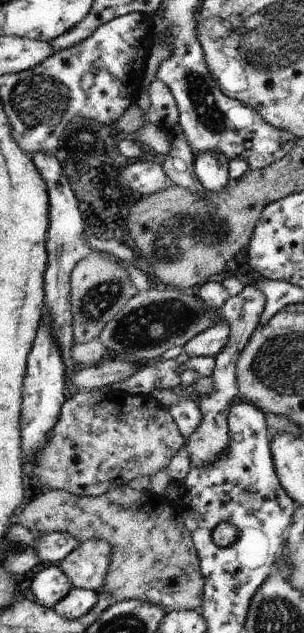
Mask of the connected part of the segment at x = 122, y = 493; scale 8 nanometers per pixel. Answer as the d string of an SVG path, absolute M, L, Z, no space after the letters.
M123 485L121 487L112 488L110 491L104 492L99 496L79 496L71 494L67 491L62 491L59 489L45 489L43 492L35 492L32 500L29 500L27 504L23 506L23 510L19 512L17 522L25 525L29 530L38 530L42 533L52 533L57 530L65 530L71 533L75 538L78 538L80 542L91 539L105 539L109 544L112 544L112 559L108 568L108 573L106 574L104 580L104 586L99 590L101 592L105 589L112 598L117 601L127 600L127 599L139 599L142 601L149 601L150 603L162 606L166 613L171 611L182 611L182 610L199 610L199 608L204 603L204 592L205 592L205 576L201 569L201 561L198 559L198 551L194 545L193 534L190 529L186 527L184 518L182 517L182 512L177 510L177 506L167 500L165 497L161 497L157 494L150 492L136 491L135 489L129 487L129 485Z

